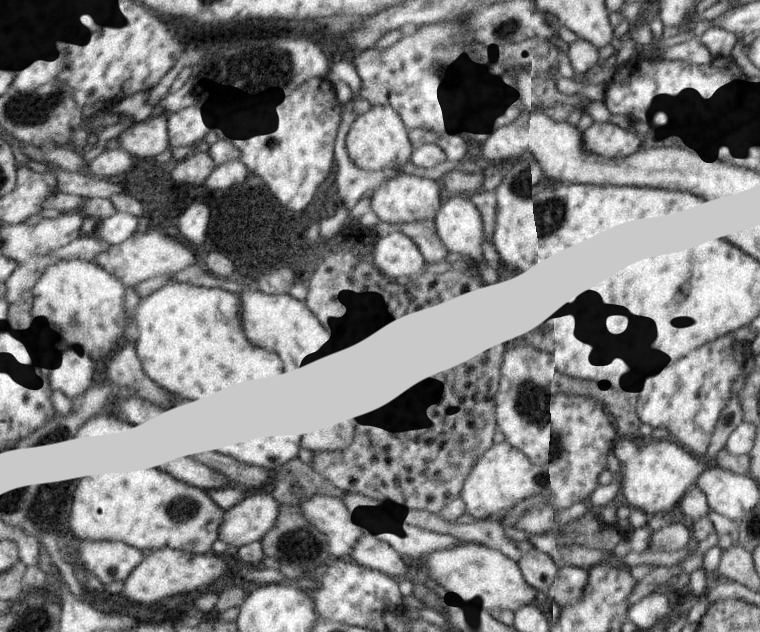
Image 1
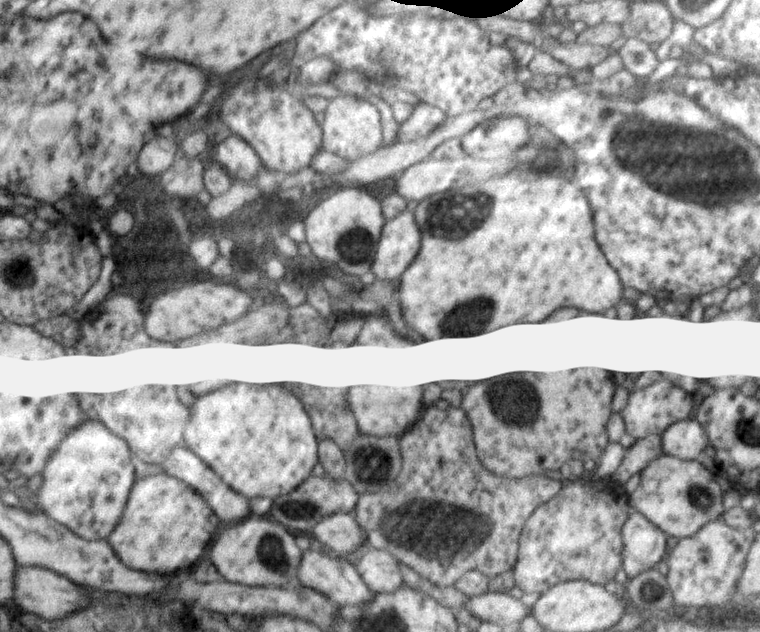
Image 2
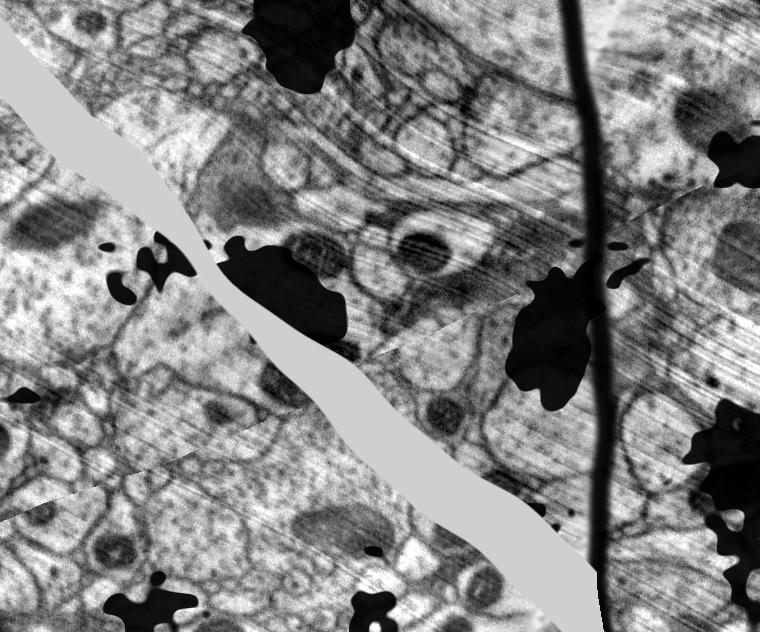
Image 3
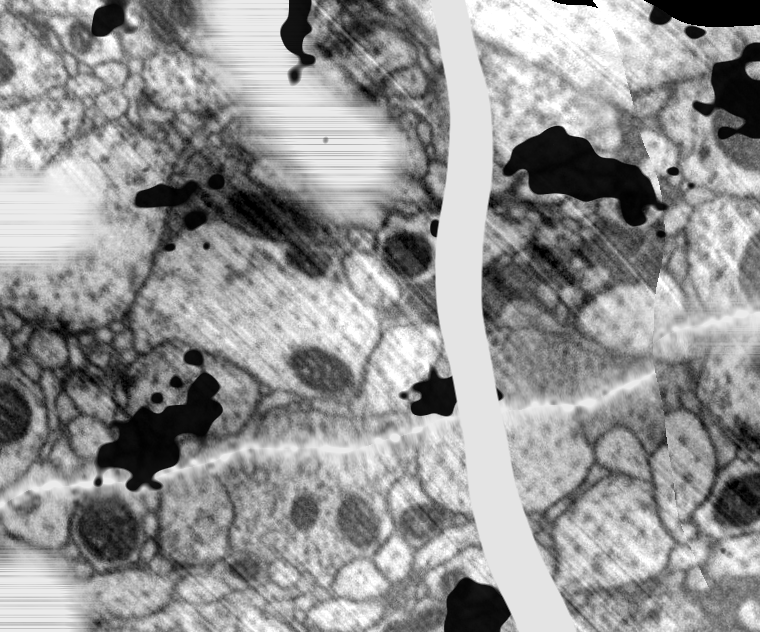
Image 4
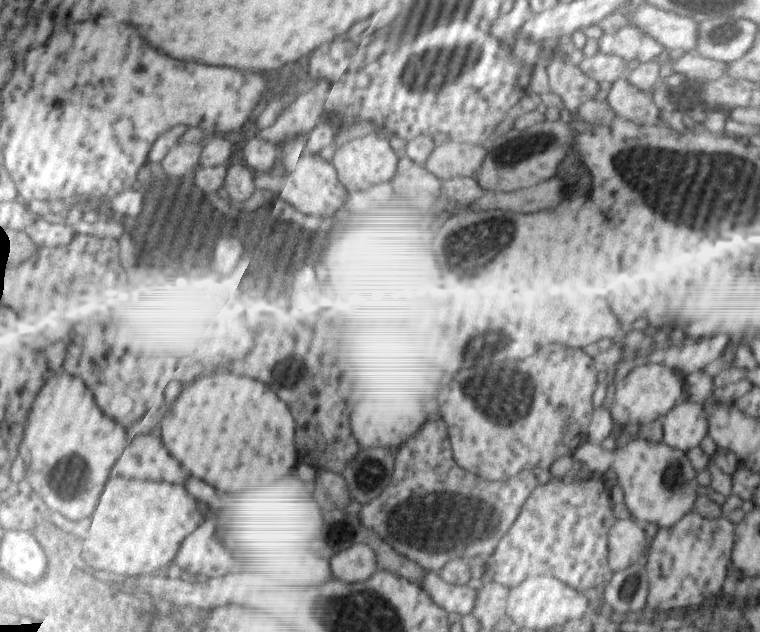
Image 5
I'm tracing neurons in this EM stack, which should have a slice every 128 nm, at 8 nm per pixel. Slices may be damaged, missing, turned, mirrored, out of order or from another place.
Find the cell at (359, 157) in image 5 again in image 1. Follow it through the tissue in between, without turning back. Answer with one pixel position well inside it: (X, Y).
(379, 140)

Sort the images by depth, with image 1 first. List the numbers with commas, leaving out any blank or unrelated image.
1, 5, 2, 3, 4

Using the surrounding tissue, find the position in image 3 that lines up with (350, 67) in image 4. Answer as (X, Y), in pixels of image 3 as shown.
(385, 50)

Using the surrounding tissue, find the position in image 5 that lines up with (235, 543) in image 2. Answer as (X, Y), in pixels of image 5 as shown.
(218, 549)

